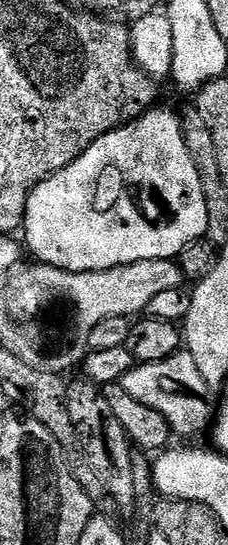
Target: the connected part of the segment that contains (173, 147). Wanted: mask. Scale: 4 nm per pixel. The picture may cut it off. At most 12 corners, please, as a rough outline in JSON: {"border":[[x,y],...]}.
{"border":[[152,108],[33,188],[42,265],[175,260],[206,235],[199,169]]}

